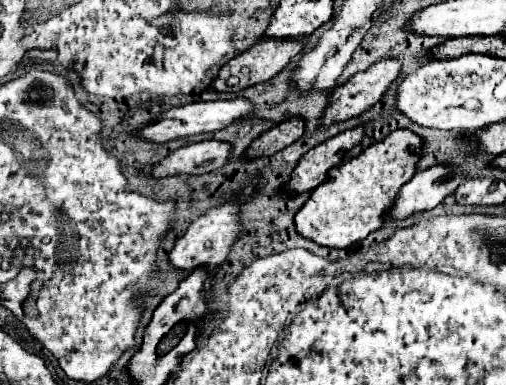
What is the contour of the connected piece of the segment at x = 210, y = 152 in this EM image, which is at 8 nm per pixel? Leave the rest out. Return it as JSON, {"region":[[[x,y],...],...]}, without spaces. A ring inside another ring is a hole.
{"region":[[[197,142],[187,144],[183,148],[173,150],[167,154],[161,162],[157,162],[151,168],[153,178],[165,178],[165,176],[177,176],[177,174],[207,174],[221,166],[231,156],[231,146],[227,142]]]}

